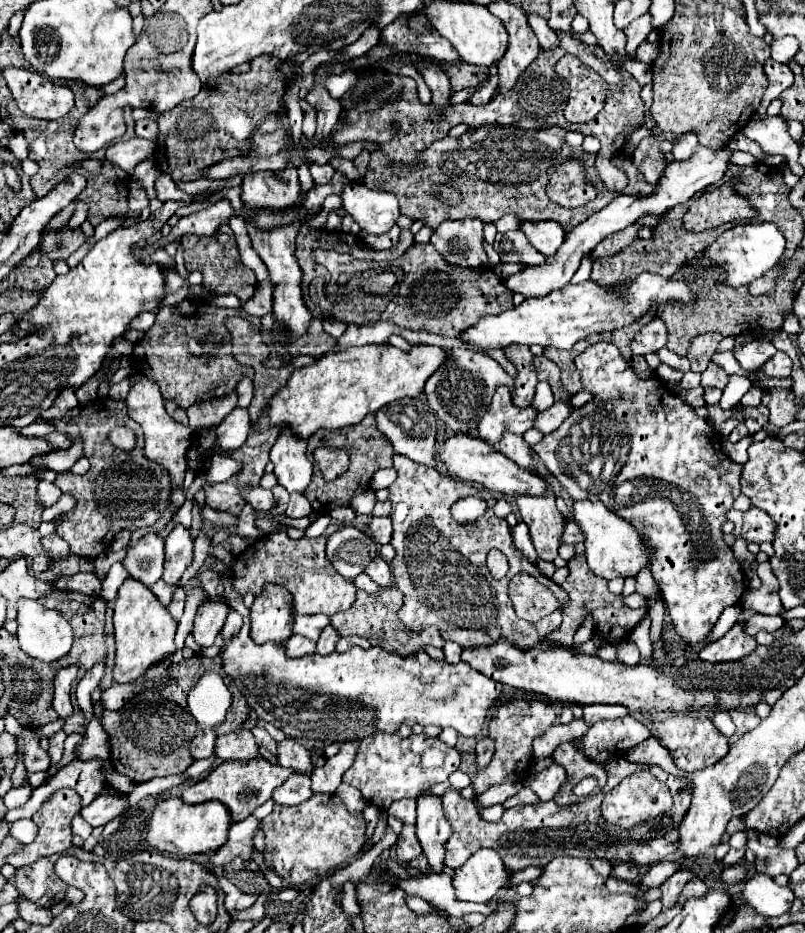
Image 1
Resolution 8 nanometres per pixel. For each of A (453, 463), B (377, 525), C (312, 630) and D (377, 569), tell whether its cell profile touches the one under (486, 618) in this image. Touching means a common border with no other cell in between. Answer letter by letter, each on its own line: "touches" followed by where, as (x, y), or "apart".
A: touches (470, 481)
B: touches (391, 529)
C: apart
D: touches (391, 574)

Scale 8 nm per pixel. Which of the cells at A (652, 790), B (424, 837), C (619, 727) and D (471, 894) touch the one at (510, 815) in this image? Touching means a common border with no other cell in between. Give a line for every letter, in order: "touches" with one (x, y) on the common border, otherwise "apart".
A: touches (648, 819)
B: touches (451, 827)
C: touches (613, 757)
D: touches (490, 848)

